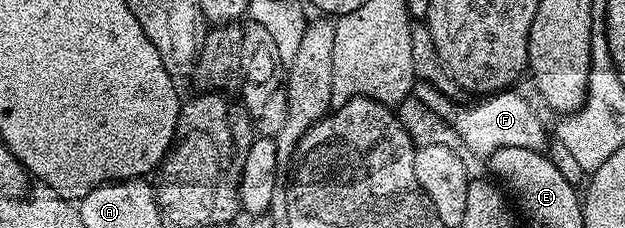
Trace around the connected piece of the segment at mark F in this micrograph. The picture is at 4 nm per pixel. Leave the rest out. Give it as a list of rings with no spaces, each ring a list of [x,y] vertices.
[[[417,82],[413,85],[411,96],[423,102],[428,109],[433,110],[435,114],[439,114],[441,118],[455,128],[462,145],[469,147],[471,151],[478,152],[482,158],[488,158],[493,152],[501,147],[527,147],[532,149],[544,149],[545,146],[545,128],[541,125],[541,120],[537,117],[537,112],[520,96],[519,93],[513,92],[517,90],[501,90],[496,94],[486,98],[481,98],[478,104],[456,104],[449,96],[441,93],[442,89],[438,85],[428,82]]]

